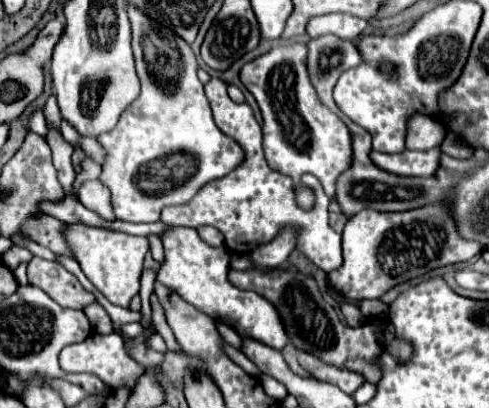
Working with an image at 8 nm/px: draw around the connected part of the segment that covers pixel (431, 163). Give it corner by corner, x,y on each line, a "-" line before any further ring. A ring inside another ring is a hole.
433,147
429,151
403,151
395,155
371,151
371,161
375,161
379,169
399,177
433,177
439,169
441,155
441,147

